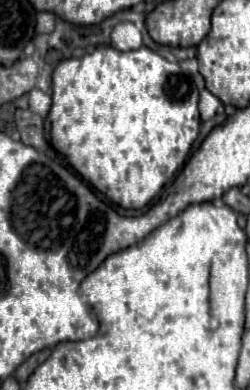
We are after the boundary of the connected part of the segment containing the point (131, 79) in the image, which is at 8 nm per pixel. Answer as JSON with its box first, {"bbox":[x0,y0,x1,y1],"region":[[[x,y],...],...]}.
{"bbox":[45,46,200,208],"region":[[[98,46],[94,48],[92,54],[84,54],[80,58],[68,58],[62,60],[54,72],[52,72],[52,105],[45,120],[50,120],[52,124],[52,146],[68,158],[68,164],[86,180],[90,182],[96,190],[100,190],[104,196],[108,196],[112,202],[116,202],[122,208],[144,208],[160,190],[162,186],[174,179],[174,176],[185,165],[190,155],[192,142],[196,140],[200,132],[200,112],[198,112],[198,88],[196,84],[182,72],[182,68],[176,62],[166,60],[158,52],[142,46],[138,50],[128,50],[120,52],[112,46]]]}

